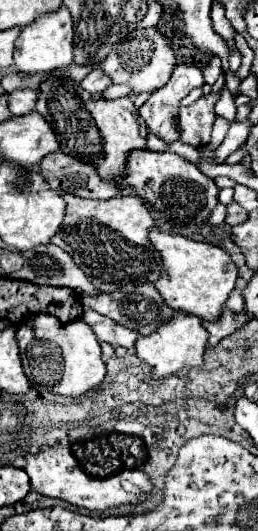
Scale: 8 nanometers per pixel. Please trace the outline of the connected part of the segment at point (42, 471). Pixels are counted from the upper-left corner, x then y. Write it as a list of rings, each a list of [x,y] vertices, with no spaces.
[[[55,444],[55,446],[47,446],[39,452],[33,452],[29,454],[27,458],[27,464],[25,464],[25,472],[29,474],[31,478],[31,488],[43,496],[49,496],[49,498],[59,498],[59,500],[65,500],[73,506],[79,506],[79,508],[85,508],[85,510],[95,510],[95,512],[101,512],[101,510],[107,510],[107,508],[113,508],[113,506],[121,506],[121,504],[137,504],[141,498],[129,494],[123,490],[123,480],[129,480],[131,484],[137,484],[141,488],[151,488],[151,480],[145,472],[137,470],[137,468],[129,468],[129,470],[123,470],[123,472],[117,472],[113,476],[105,476],[105,478],[95,478],[95,476],[89,476],[79,464],[77,464],[77,458],[73,456],[71,448],[65,446],[65,444]]]

